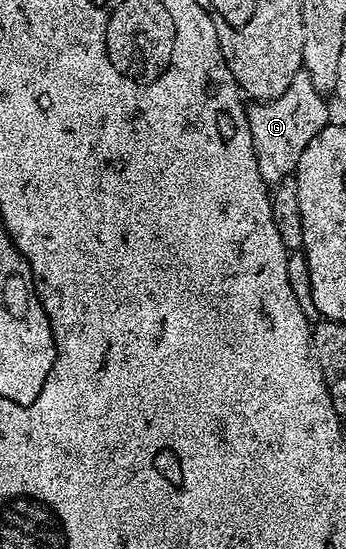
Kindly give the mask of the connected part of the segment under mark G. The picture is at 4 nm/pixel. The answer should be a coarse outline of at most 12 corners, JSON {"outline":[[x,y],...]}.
{"outline":[[304,69],[279,97],[248,104],[259,173],[276,185],[296,172],[326,98]]}

